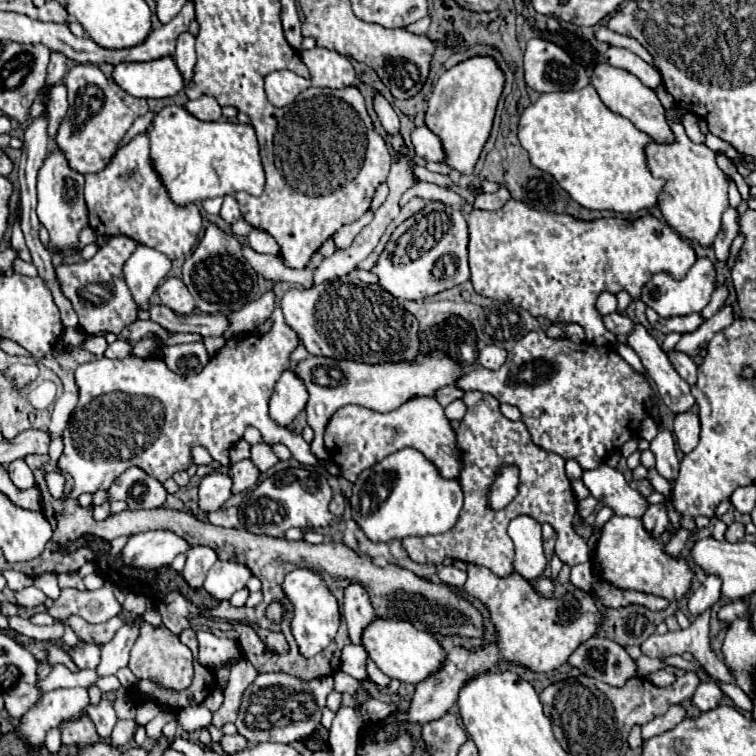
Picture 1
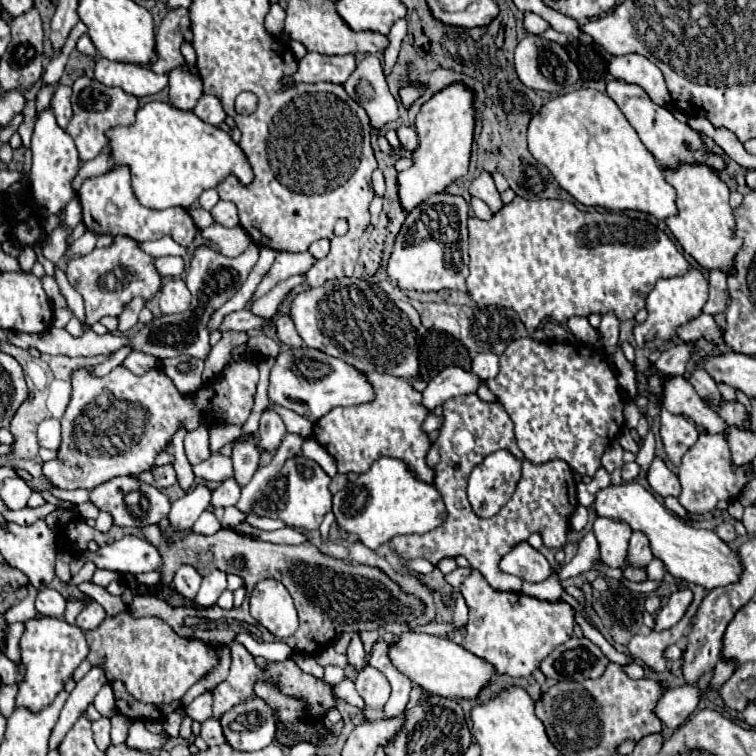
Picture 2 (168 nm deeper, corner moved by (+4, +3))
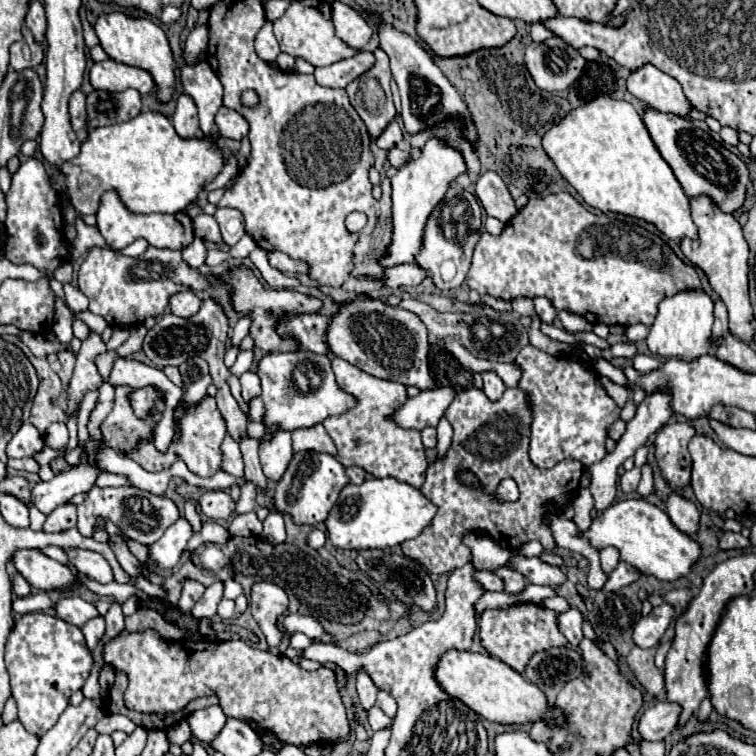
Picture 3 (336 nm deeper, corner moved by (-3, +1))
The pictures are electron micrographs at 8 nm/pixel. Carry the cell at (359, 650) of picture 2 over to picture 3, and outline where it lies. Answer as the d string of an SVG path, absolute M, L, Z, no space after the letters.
M365 672L357 674L357 698L365 712L369 712L375 706L377 688L373 688L373 682L369 680L369 676L365 676Z

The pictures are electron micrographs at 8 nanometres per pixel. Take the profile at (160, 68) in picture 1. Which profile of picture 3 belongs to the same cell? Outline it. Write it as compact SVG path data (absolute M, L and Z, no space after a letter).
M115 60L95 62L89 72L91 86L105 92L123 92L135 88L139 94L149 94L153 90L153 78L141 68L119 64Z

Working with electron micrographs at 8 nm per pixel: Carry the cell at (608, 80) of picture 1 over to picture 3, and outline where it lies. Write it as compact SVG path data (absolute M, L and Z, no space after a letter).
M647 108L643 120L661 156L671 166L679 184L683 186L687 198L707 196L725 214L735 214L743 208L747 188L751 182L747 178L747 166L737 154L727 150L721 142L715 142L707 132L693 126L691 120L685 120L681 116L663 114L653 108Z

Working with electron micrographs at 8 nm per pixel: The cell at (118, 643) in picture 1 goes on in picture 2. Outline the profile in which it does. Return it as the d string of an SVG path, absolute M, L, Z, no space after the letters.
M92 666L88 670L88 674L76 684L76 688L70 692L66 706L60 712L60 718L52 730L50 736L50 748L56 748L64 734L70 730L70 726L80 718L80 714L88 708L88 704L94 700L94 696L98 694L98 690L106 684L106 674L102 666Z

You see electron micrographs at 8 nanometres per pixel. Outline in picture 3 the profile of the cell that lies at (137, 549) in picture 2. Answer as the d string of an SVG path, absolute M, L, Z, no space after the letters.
M69 548L65 550L69 562L87 578L93 578L101 584L107 584L113 580L113 572L111 566L107 564L107 560L91 550L81 550L81 548Z

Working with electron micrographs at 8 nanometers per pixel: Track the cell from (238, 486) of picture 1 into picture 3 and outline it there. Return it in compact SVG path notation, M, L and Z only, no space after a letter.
M211 490L211 492L203 492L199 496L199 510L203 516L211 518L211 520L219 520L219 518L227 518L229 514L233 514L235 502L231 500L231 496L223 490Z

